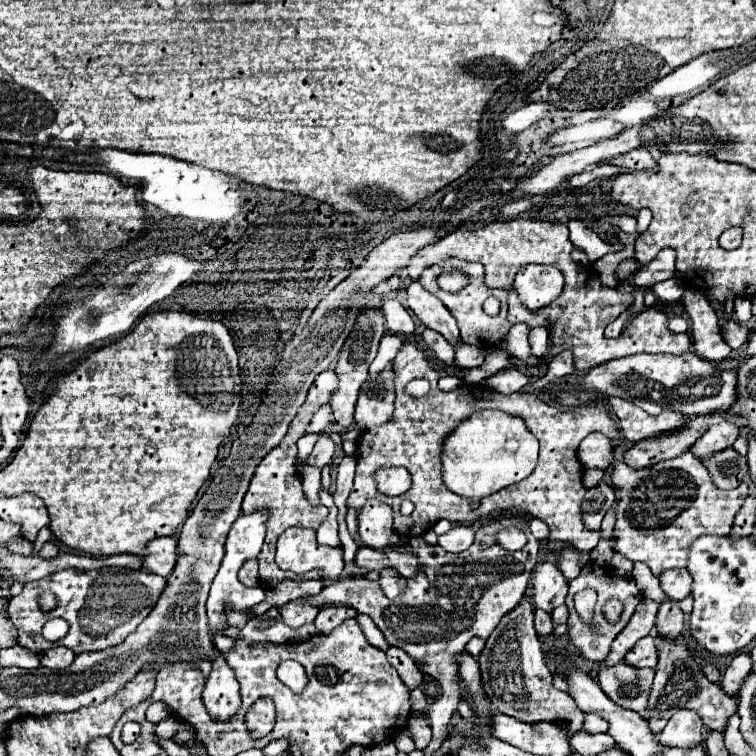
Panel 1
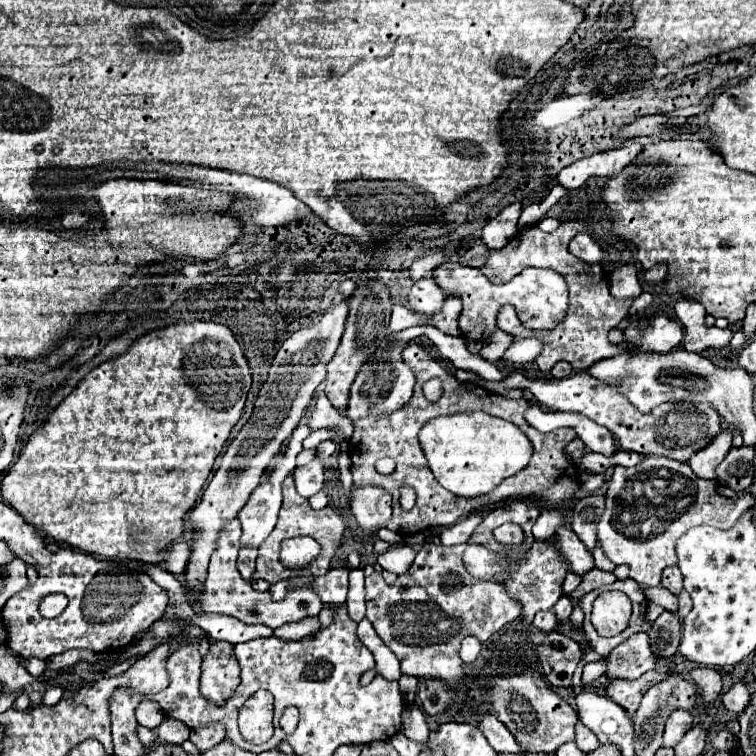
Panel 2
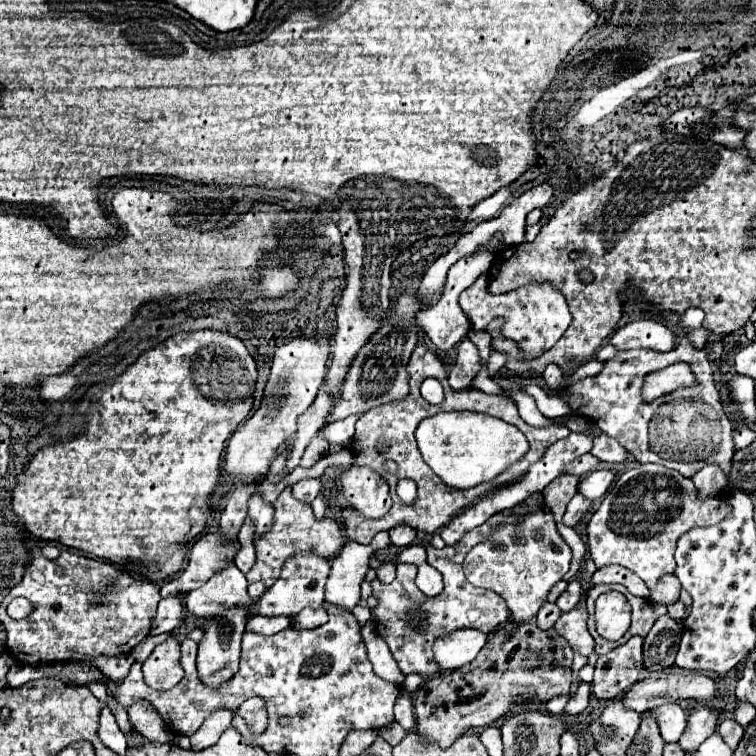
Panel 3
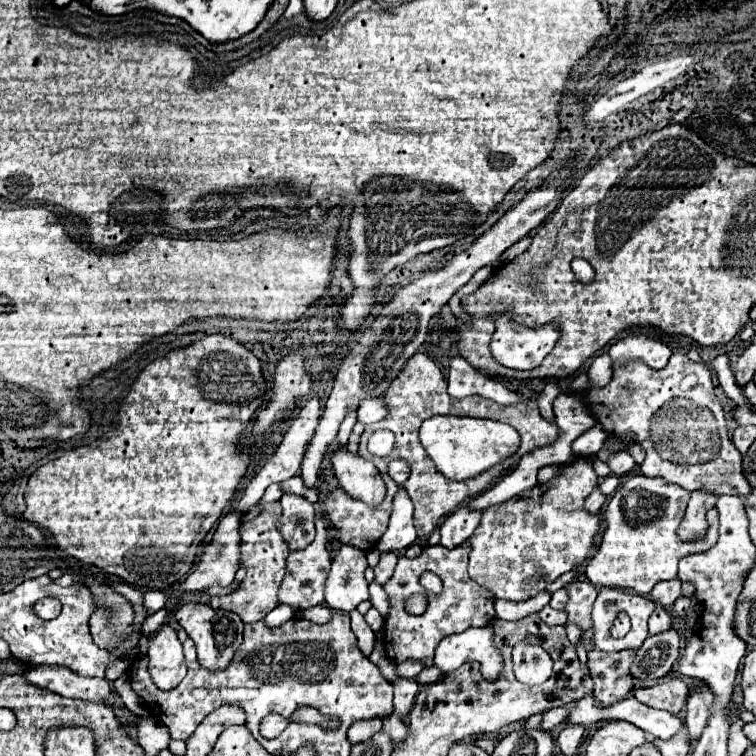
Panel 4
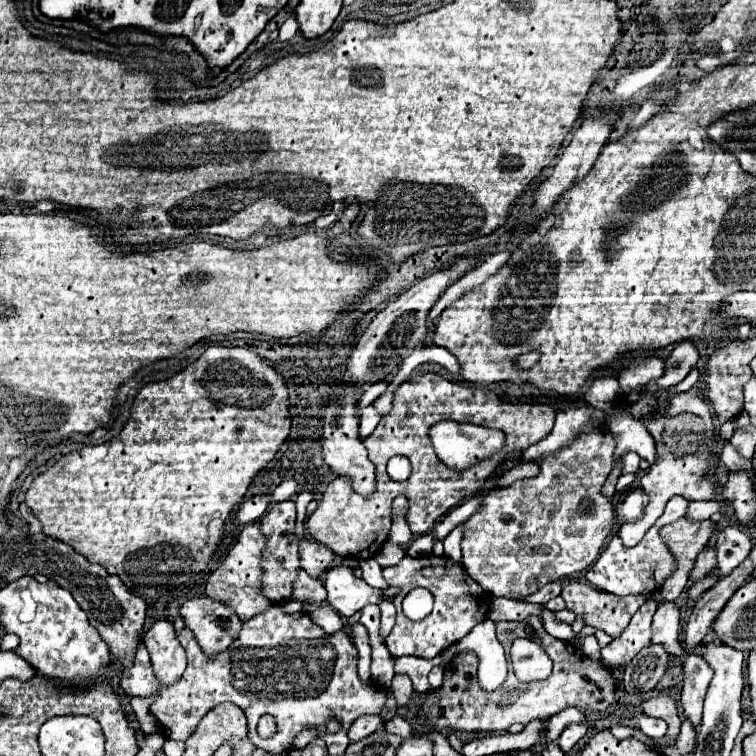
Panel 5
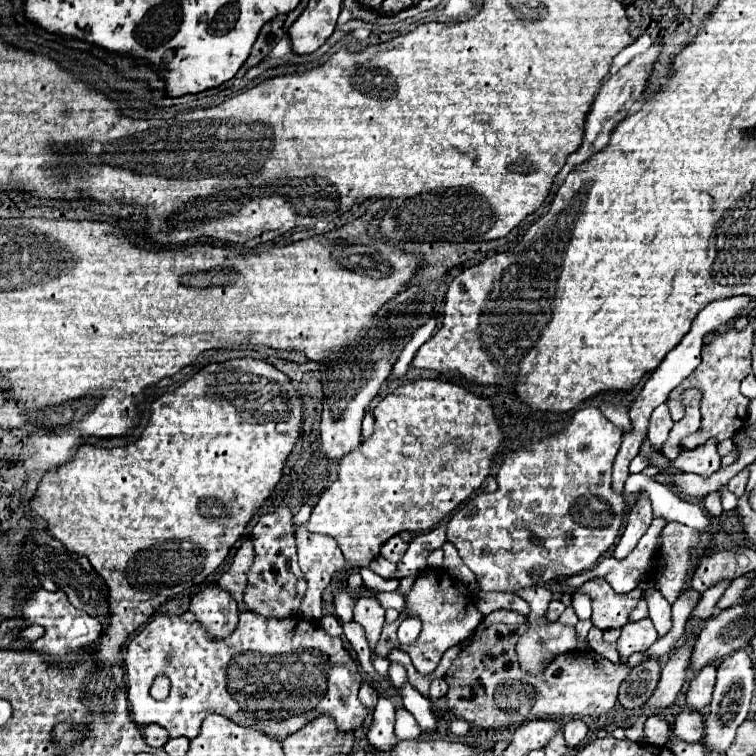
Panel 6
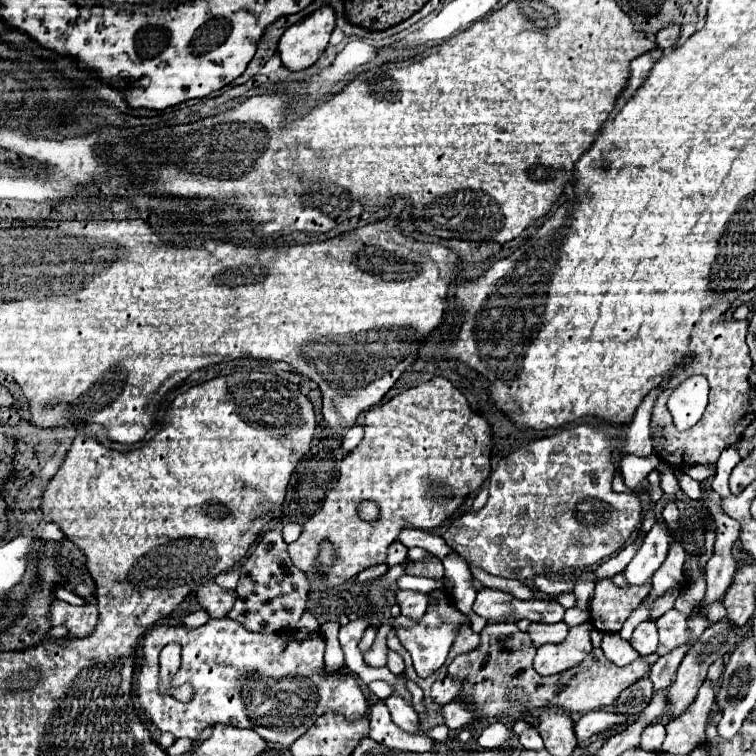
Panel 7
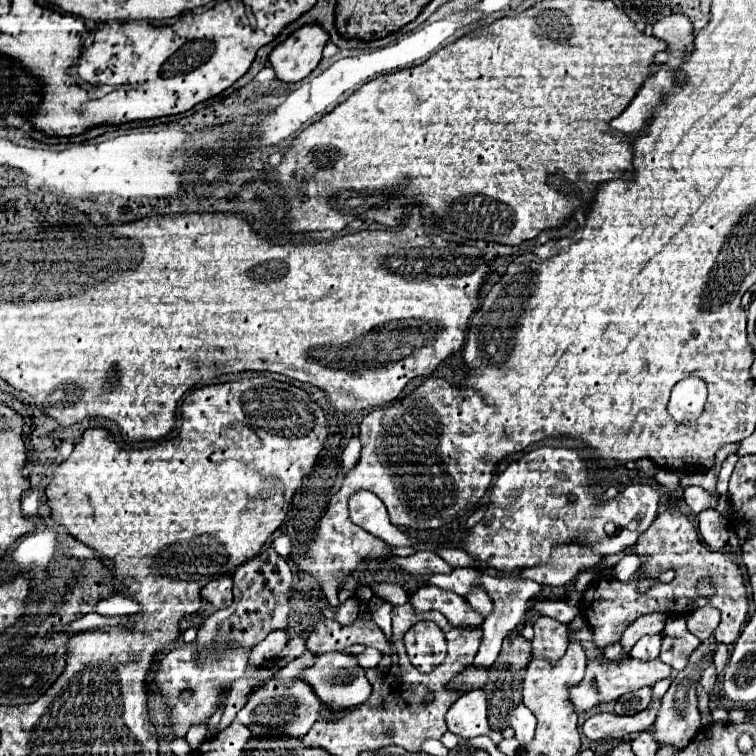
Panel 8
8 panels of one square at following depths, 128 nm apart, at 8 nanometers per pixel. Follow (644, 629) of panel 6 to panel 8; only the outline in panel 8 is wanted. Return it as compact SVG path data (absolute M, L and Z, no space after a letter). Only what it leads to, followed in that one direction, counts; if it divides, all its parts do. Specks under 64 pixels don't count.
M660 634L658 636L642 636L636 642L636 646L632 648L630 656L638 658L638 660L654 660L660 654L660 642L662 642Z

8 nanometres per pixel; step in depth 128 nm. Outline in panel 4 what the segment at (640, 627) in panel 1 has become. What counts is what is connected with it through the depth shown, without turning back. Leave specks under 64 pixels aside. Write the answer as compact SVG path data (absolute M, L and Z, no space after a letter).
M566 704L566 706L560 706L560 708L552 708L552 710L548 710L546 714L544 714L544 718L542 718L542 722L540 722L540 730L552 730L556 724L560 724L560 722L564 722L564 718L568 716L568 710L572 708L574 704Z

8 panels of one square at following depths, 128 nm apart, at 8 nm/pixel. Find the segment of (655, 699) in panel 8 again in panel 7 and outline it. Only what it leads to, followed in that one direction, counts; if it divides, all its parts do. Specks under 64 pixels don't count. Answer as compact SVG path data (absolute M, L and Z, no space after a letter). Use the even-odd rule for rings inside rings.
M684 644L684 646L676 648L674 652L658 658L656 664L652 664L652 668L650 668L650 680L654 684L654 692L666 690L672 684L674 674L676 674L676 670L678 670L678 666L680 666L680 662L682 662L682 658L684 658L686 652L688 652L688 646ZM596 710L596 712L586 712L578 722L576 722L576 738L588 740L600 732L606 732L612 726L620 726L620 724L632 724L636 718L626 718L622 714L612 714L612 712L604 712L604 710Z

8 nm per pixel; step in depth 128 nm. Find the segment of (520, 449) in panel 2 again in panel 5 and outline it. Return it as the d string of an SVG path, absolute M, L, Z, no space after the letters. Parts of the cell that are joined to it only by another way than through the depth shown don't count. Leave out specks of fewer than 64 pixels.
M446 420L430 428L430 440L446 466L464 470L502 450L506 438L500 430Z

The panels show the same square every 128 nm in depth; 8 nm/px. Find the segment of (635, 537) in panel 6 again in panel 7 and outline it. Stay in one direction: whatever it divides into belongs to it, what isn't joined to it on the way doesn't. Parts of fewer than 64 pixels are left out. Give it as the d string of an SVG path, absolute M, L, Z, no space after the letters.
M636 538L632 544L624 546L614 558L608 558L606 562L602 562L602 564L594 570L594 572L596 572L596 578L598 578L598 580L602 580L602 578L612 578L614 574L622 572L622 570L626 568L626 564L632 560L632 556L638 552L640 544L642 544L642 538Z

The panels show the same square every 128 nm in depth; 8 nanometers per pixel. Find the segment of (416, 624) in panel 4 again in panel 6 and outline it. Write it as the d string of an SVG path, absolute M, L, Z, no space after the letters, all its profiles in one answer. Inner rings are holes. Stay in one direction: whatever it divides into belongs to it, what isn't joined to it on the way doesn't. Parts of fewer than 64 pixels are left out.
M378 556L374 562L370 562L368 568L370 568L374 574L382 576L382 578L390 578L390 576L394 574L394 570L396 570L396 564L392 564L392 562L384 560L382 556ZM428 568L424 574L420 574L420 578L416 578L416 582L412 586L412 592L406 598L406 604L408 604L408 612L418 614L422 620L422 632L420 632L418 640L414 644L404 646L398 642L396 632L392 632L394 626L386 624L382 628L382 636L378 640L378 650L374 650L374 654L382 654L386 658L392 648L400 648L410 654L412 664L420 674L432 674L436 670L442 654L450 646L456 646L462 640L470 638L474 634L474 630L478 628L478 624L482 622L482 614L478 612L474 598L462 594L444 568Z

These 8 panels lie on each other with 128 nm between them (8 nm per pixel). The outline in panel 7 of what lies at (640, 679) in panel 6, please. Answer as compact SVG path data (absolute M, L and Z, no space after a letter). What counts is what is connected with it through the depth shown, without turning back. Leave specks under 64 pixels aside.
M648 678L638 680L636 684L628 686L616 700L616 712L628 714L628 716L638 716L652 700L652 682Z

